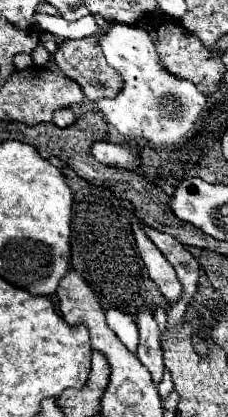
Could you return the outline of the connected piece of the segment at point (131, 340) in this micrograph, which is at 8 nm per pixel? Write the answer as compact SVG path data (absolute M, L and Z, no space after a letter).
M106 311L108 327L120 337L120 341L128 347L128 351L136 351L138 345L138 329L130 315L122 315L122 311Z

